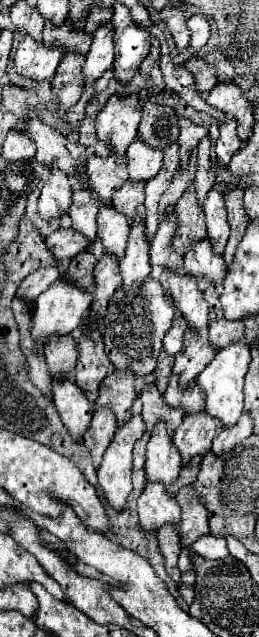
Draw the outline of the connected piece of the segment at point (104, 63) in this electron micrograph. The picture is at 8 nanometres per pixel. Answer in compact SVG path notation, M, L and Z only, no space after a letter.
M103 24L93 34L91 50L83 64L83 82L91 84L101 78L113 64L113 34L111 24Z

